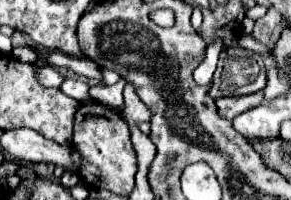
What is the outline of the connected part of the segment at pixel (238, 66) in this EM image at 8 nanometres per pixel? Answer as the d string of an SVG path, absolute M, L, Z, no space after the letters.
M240 46L224 48L220 52L218 68L214 72L210 88L210 96L214 100L222 96L254 94L258 90L264 90L264 86L266 86L266 68L260 54L244 50Z

